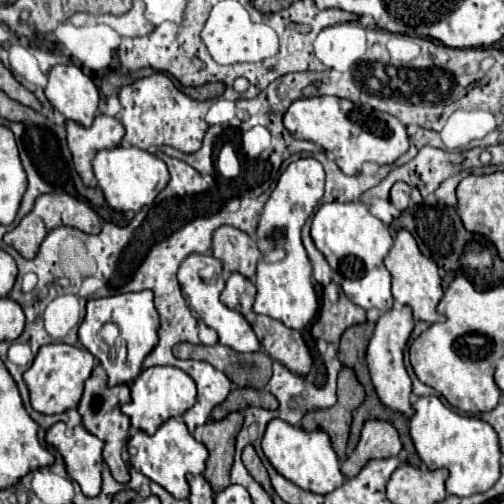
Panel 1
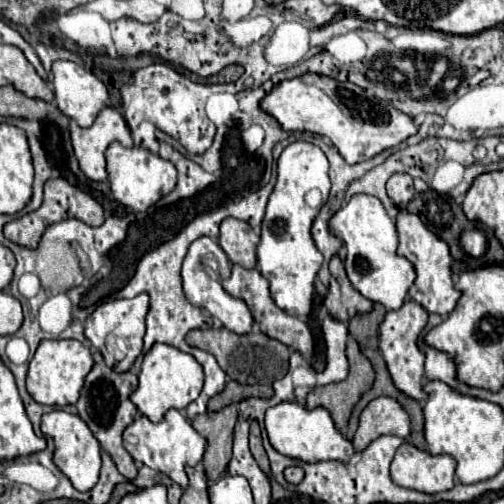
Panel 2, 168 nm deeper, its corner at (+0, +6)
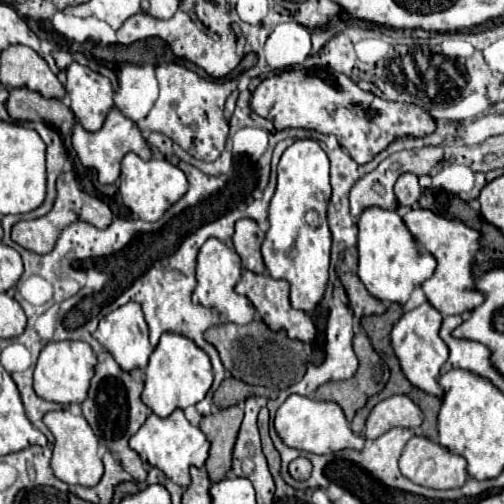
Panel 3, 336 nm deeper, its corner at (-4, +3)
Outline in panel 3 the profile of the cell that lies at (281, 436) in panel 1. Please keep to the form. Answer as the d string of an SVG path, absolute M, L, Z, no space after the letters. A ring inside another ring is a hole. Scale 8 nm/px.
M291 394L275 414L275 430L289 448L305 450L309 454L333 454L339 450L361 450L365 444L363 436L351 432L343 410L335 402L319 402L315 398L305 398Z

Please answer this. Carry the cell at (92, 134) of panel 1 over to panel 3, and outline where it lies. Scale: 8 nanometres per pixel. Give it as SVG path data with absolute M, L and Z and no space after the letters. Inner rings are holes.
M117 108L109 110L103 128L97 130L97 132L87 132L81 124L75 124L75 128L73 128L73 148L75 148L79 160L85 168L97 170L97 178L99 178L101 184L113 184L119 178L119 164L121 164L121 158L127 152L133 150L143 160L151 158L151 150L149 150L147 142L141 138L137 124L135 124L135 138L133 138L133 120L125 118Z

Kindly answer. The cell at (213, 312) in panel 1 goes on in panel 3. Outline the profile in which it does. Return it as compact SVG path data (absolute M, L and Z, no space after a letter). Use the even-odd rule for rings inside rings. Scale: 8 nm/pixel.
M209 238L199 254L197 254L197 286L193 290L193 302L215 308L227 322L233 324L249 324L255 318L255 308L253 304L245 298L235 294L235 284L241 278L241 258L233 248L229 248L225 242L217 238Z

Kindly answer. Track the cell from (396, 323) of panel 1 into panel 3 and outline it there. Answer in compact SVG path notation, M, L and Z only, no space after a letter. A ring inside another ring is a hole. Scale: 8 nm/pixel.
M423 302L421 306L405 312L391 330L391 346L393 346L395 356L399 358L401 372L405 374L405 378L415 388L419 388L431 396L437 396L437 398L443 396L443 390L437 384L439 370L445 364L445 360L449 358L449 350L443 344L443 340L439 338L441 320L443 320L443 316L429 302Z

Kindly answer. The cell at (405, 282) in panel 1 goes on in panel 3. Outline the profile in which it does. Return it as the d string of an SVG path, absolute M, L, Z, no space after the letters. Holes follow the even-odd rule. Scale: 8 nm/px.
M411 210L403 216L405 226L409 228L411 236L415 238L417 246L425 252L429 252L437 260L437 268L429 280L421 284L425 298L431 306L435 306L443 316L453 316L453 314L465 314L477 308L483 302L483 294L473 290L473 278L471 278L471 264L473 256L479 250L479 232L473 228L467 228L459 220L447 220L431 210Z

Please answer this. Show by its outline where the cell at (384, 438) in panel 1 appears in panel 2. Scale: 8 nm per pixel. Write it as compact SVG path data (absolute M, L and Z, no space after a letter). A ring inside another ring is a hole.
M393 397L373 399L361 413L359 429L353 437L355 451L363 451L373 439L381 435L407 437L411 431L411 421L401 403Z

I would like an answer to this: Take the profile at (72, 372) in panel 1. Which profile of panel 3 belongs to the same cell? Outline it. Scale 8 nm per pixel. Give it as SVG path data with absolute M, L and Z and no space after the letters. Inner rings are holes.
M65 340L65 342L49 342L37 360L35 366L35 394L43 400L57 402L57 404L81 404L87 396L89 382L93 378L97 358L87 342L81 340Z

